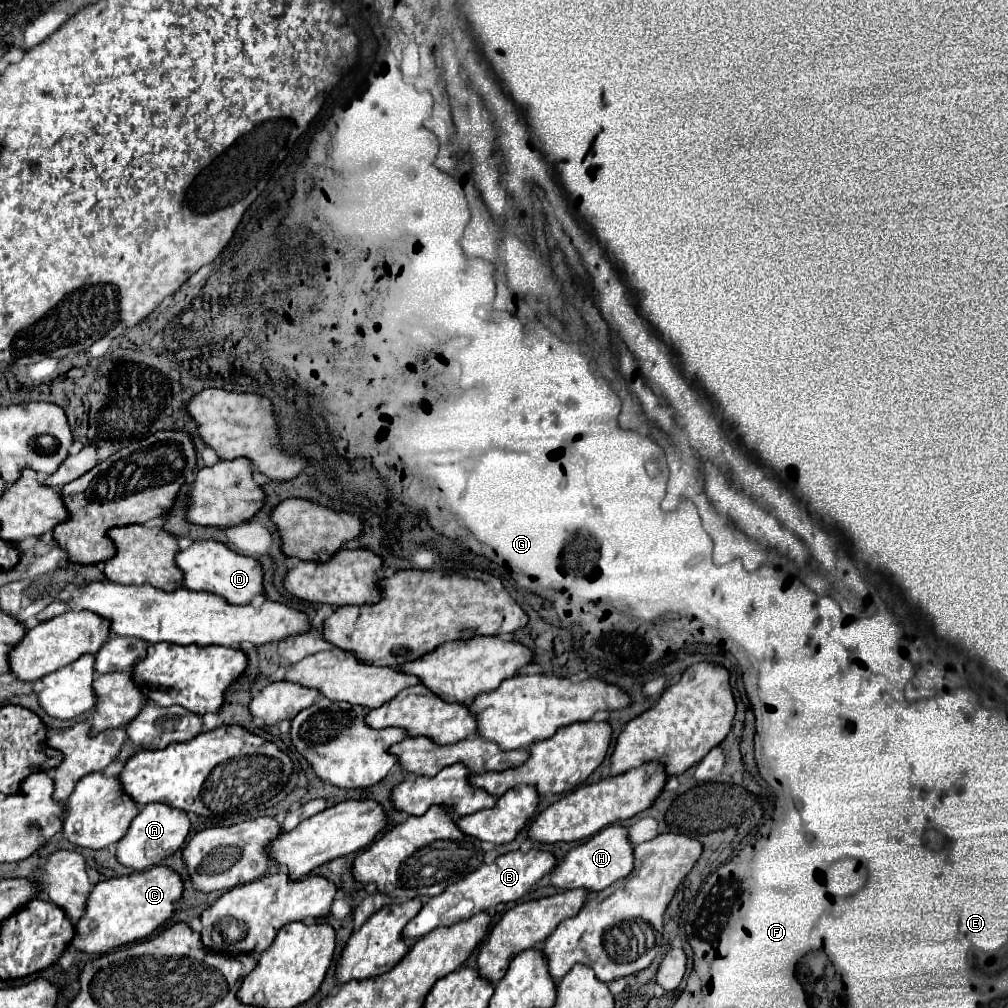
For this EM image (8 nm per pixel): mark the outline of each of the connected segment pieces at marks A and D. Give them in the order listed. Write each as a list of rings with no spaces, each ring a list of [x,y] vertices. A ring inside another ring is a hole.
[[[148,803],[144,805],[138,815],[132,819],[128,833],[116,843],[116,859],[124,867],[144,871],[158,865],[162,859],[170,857],[178,849],[182,849],[186,835],[190,831],[190,821],[184,811],[172,809],[164,803]]]
[[[194,541],[188,549],[178,551],[176,567],[182,571],[182,585],[188,591],[206,591],[224,597],[232,605],[246,605],[256,595],[264,593],[262,565],[252,559],[234,553],[218,541]]]

